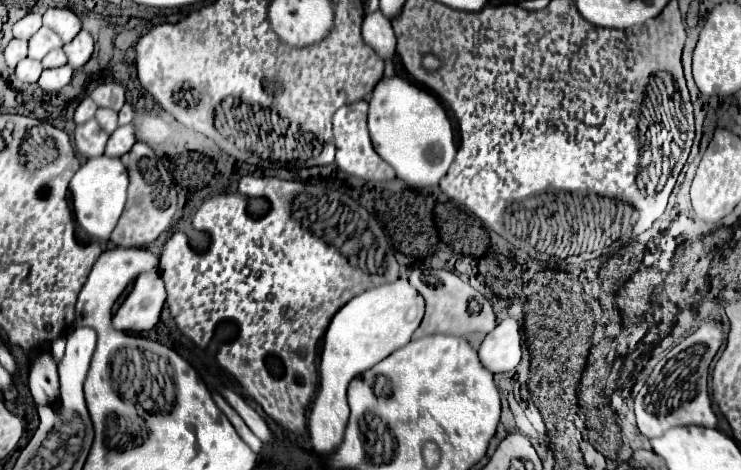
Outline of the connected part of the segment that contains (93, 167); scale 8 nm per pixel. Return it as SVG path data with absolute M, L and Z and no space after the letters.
M98 156L86 160L78 168L78 172L70 180L70 194L72 194L72 208L76 222L92 236L98 240L108 240L110 232L114 230L126 202L126 186L128 186L128 172L120 158L110 158L110 156Z

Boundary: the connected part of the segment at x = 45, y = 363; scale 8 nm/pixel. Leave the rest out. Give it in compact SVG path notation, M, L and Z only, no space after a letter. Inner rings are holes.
M48 352L34 358L30 366L30 390L34 396L34 403L40 406L50 406L58 400L58 372L52 356Z

